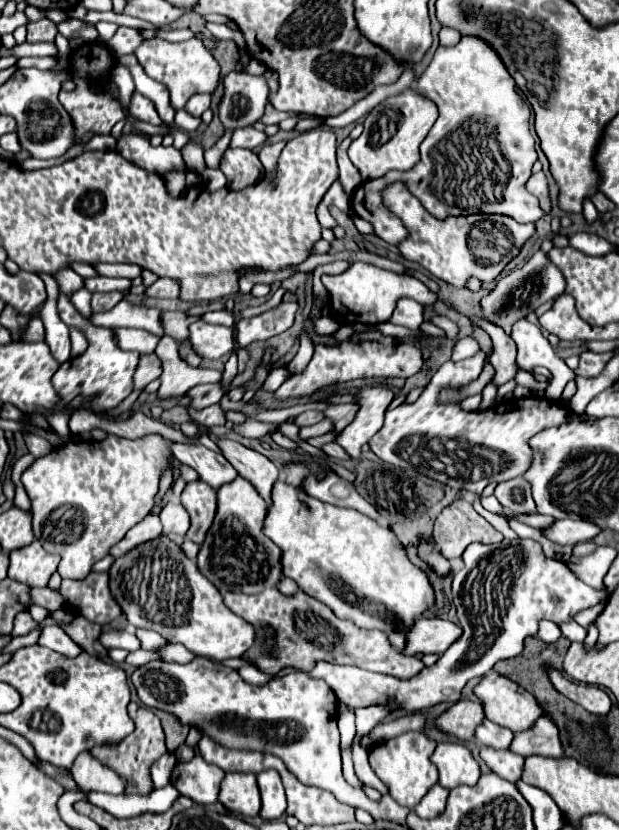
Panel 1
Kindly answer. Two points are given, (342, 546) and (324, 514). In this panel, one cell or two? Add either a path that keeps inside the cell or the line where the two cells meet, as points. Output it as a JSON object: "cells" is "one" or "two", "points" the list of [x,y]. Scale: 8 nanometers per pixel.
{"cells":"one","points":[[324,529]]}

